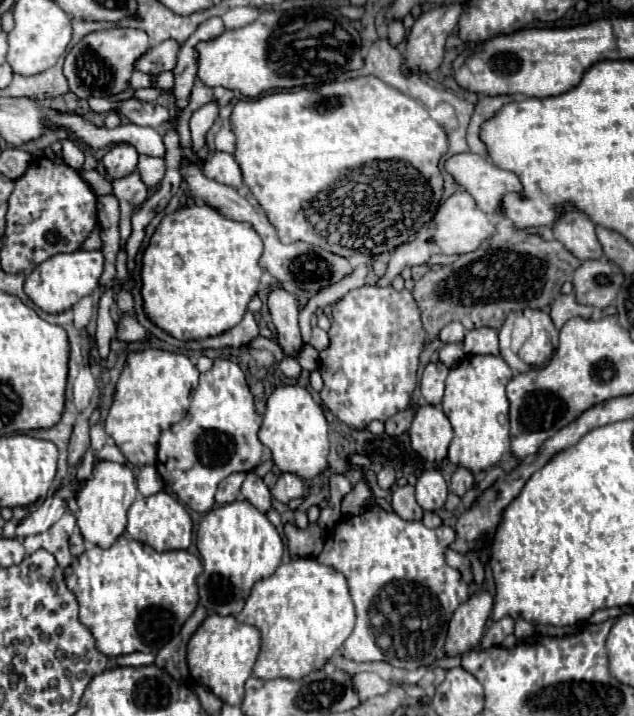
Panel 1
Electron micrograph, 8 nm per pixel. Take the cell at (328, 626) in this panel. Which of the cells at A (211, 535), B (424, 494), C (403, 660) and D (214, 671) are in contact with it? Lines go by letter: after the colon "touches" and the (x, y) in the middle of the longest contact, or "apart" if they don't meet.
A: touches (254, 584)
B: apart
C: touches (349, 594)
D: touches (260, 638)

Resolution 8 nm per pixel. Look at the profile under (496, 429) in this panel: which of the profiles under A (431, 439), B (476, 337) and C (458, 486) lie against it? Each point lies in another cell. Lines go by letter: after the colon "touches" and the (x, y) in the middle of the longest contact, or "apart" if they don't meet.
A: touches (450, 425)
B: touches (482, 354)
C: touches (468, 469)

